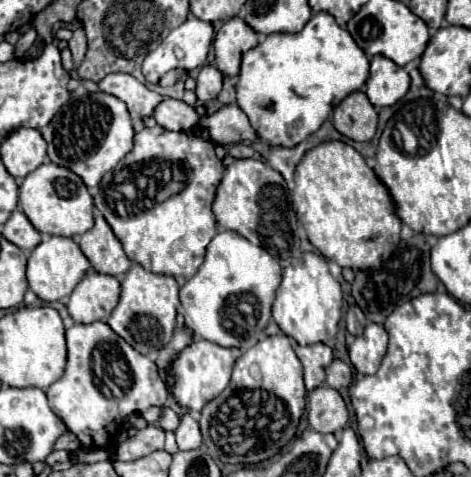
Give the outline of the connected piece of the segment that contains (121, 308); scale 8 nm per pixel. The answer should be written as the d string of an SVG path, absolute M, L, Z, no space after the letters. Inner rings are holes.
M132 265L130 271L122 279L122 293L116 309L112 311L108 325L116 335L120 335L126 343L130 343L142 355L156 355L170 339L176 325L176 305L178 299L178 283L174 277L156 275L140 265Z

